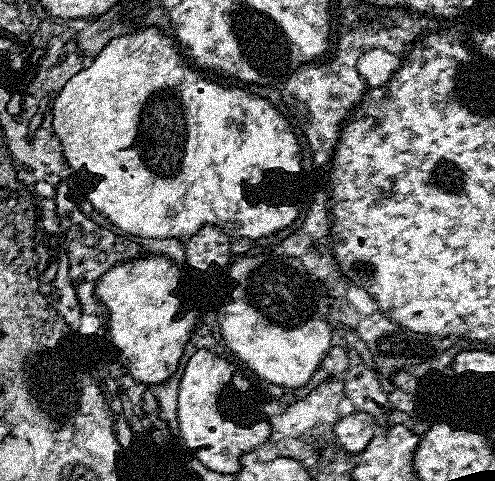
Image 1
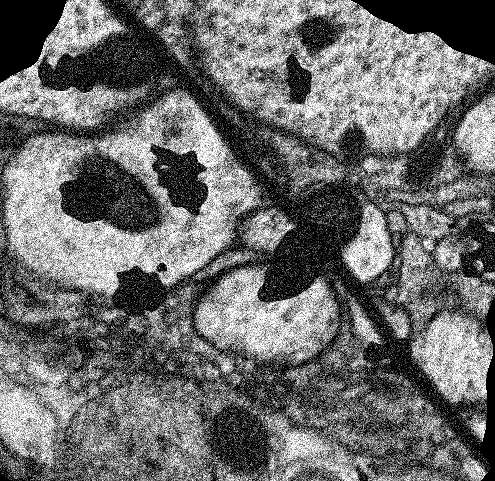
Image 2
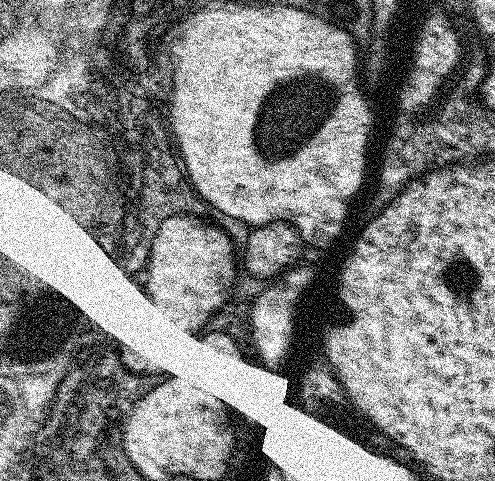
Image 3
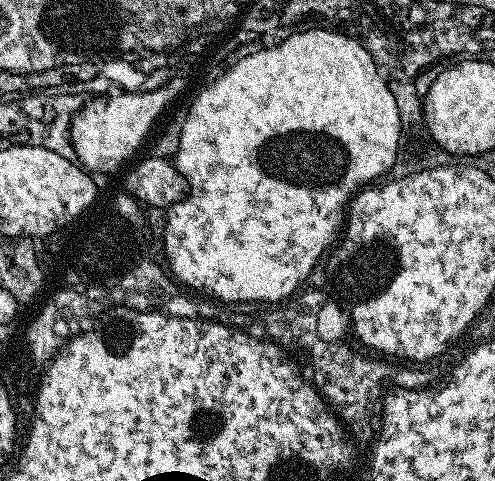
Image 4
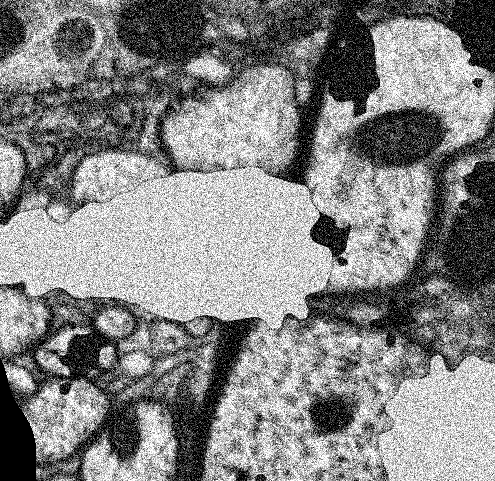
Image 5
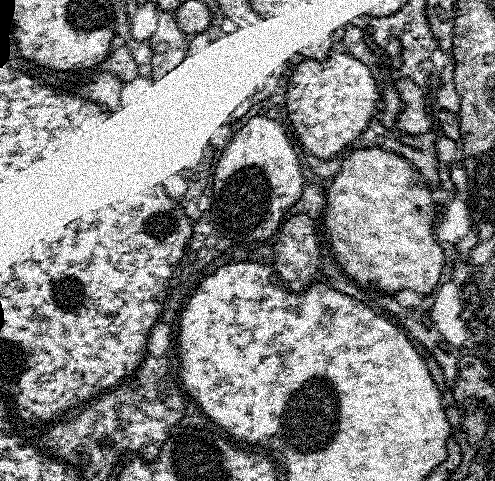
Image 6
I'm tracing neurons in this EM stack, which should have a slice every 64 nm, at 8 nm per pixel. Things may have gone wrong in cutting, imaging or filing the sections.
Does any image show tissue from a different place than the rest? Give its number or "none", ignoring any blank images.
none

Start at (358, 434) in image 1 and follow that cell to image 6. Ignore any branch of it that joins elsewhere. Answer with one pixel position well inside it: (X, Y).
(192, 18)

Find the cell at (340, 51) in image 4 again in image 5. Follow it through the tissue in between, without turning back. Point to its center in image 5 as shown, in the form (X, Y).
(369, 129)

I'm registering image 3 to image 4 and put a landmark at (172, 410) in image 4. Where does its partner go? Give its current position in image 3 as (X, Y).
(433, 299)

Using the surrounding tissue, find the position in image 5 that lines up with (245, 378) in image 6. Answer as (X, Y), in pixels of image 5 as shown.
(375, 212)

